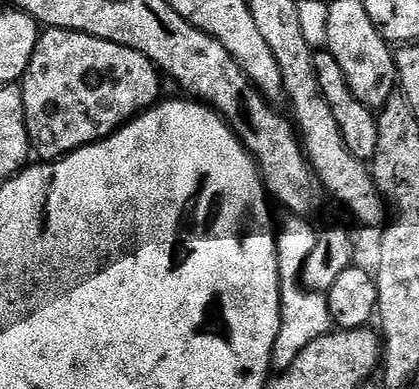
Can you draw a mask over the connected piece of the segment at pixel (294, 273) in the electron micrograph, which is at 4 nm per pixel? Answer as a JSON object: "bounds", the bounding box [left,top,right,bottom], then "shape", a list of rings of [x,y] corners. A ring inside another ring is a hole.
{"bounds":[271,214,333,372],"shape":[[[288,214],[286,218],[287,220],[280,227],[278,224],[275,237],[279,296],[281,297],[281,313],[279,314],[281,325],[277,333],[277,341],[273,345],[273,357],[271,358],[272,368],[276,372],[285,370],[293,363],[297,353],[301,353],[301,349],[305,349],[305,345],[317,341],[317,337],[328,334],[333,327],[326,294],[321,291],[310,291],[308,287],[303,286],[305,261],[309,261],[309,253],[313,253],[320,232],[315,231],[310,218],[293,214]]]}

